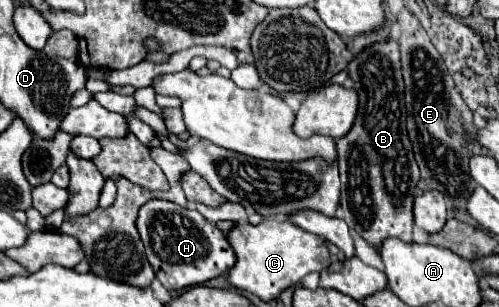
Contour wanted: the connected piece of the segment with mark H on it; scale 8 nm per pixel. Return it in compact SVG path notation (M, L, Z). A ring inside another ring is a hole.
M150 199L140 207L136 227L156 277L170 291L210 281L236 263L226 235L208 219L204 219L196 209L180 207L164 199Z

